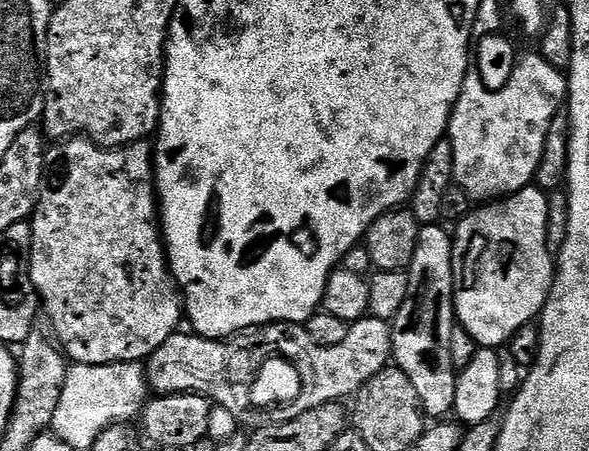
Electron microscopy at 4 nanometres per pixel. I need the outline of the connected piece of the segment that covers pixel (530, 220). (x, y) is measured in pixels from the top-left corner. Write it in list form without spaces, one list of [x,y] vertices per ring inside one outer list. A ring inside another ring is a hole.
[[[530,186],[519,190],[513,196],[507,196],[500,200],[482,203],[480,206],[474,207],[464,218],[456,221],[455,228],[457,232],[452,233],[453,237],[453,311],[455,320],[458,325],[465,328],[470,338],[483,348],[491,348],[494,350],[508,345],[510,338],[515,334],[515,330],[519,330],[519,326],[524,324],[532,324],[541,315],[541,311],[545,309],[545,304],[549,301],[549,291],[553,285],[553,273],[555,271],[555,256],[551,251],[549,253],[549,200],[547,192],[539,187]]]

